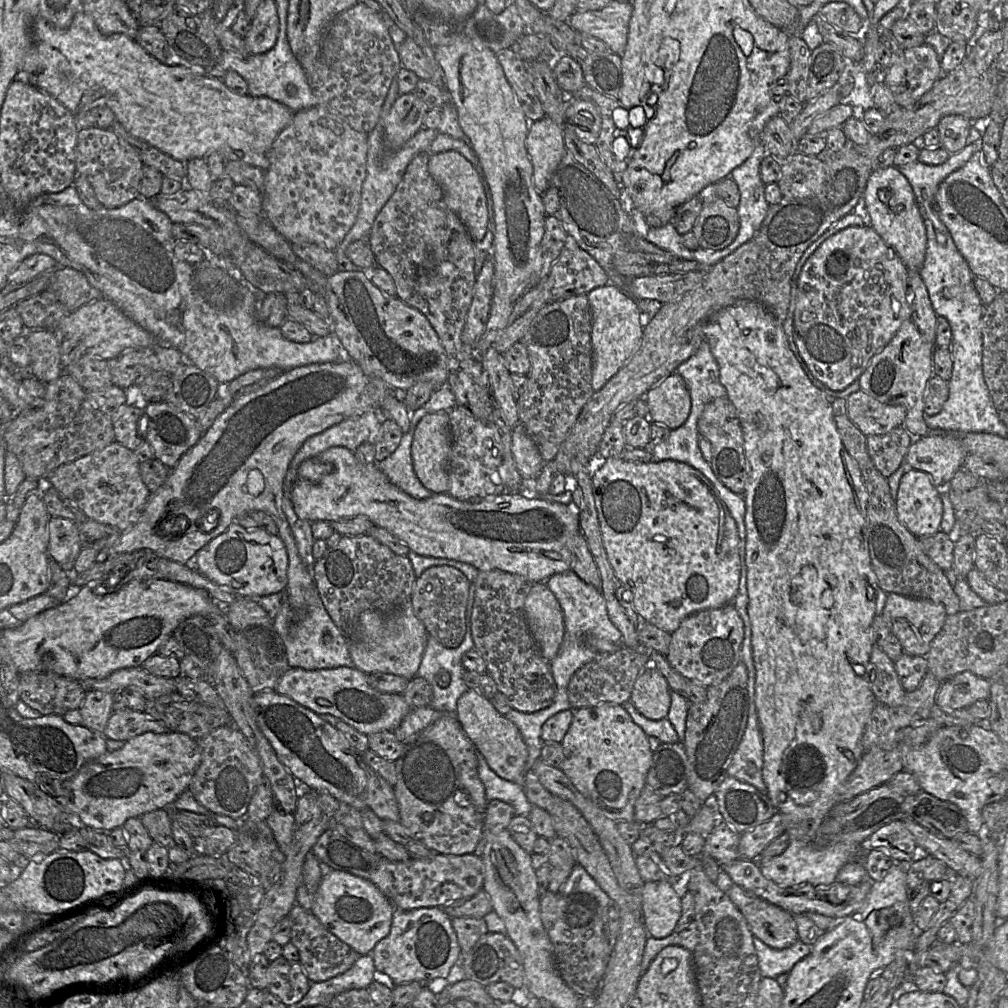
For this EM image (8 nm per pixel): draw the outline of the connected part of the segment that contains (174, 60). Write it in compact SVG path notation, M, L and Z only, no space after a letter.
M140 25L134 40L150 55L165 65L184 66L190 69L194 74L207 75L207 72L203 67L189 63L186 59L176 53L176 51L167 43L164 34L158 26Z

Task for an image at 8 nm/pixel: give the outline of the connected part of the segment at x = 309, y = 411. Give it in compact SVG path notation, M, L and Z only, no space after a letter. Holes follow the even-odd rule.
M353 360L342 363L319 363L296 367L281 373L264 386L235 399L190 448L169 470L165 482L155 491L150 492L148 500L138 521L126 531L120 533L118 540L109 548L96 550L83 547L79 551L73 566L73 571L81 573L90 568L96 561L105 560L107 554L120 552L137 552L150 550L155 555L182 565L194 566L196 553L209 541L224 532L232 522L243 513L260 511L270 515L278 528L278 536L285 544L288 554L288 583L285 589L287 602L295 610L308 606L308 598L314 583L311 569L307 567L298 552L296 541L287 518L283 512L284 479L289 464L302 444L311 436L316 435L341 421L364 414L370 410L381 409L387 396L395 393L382 380L366 375ZM259 470L264 477L264 489L258 496L253 496L247 489L248 474ZM184 516L188 525L179 536L166 538L157 534L160 522L180 520Z

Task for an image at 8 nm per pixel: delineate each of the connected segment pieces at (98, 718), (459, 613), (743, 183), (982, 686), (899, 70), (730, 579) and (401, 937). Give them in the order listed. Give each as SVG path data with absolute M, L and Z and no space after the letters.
M89 690L78 708L82 725L93 731L103 733L112 710L112 693Z
M441 565L426 569L414 582L410 604L428 635L446 648L457 648L466 633L466 608L470 581L457 568Z
M759 144L751 156L731 172L730 177L740 192L737 207L740 227L736 238L729 245L729 255L753 238L767 215L770 205L765 199L765 184L760 177L760 164L766 154L764 145Z
M964 671L941 684L935 704L942 708L966 709L977 700L989 700L990 694L990 680Z
M928 44L903 49L902 55L883 70L883 82L892 92L896 105L915 104L940 78L940 57Z
M619 456L605 459L604 463L592 473L591 479L599 528L608 562L616 578L628 591L632 605L641 620L671 634L679 628L686 617L702 610L719 608L733 602L738 592L741 575L738 529L718 492L700 471L687 463L674 460L636 463L624 460Z
M441 907L412 910L395 908L389 934L372 950L376 971L387 975L395 985L412 981L427 983L437 978L454 976L455 965L461 955L451 918Z

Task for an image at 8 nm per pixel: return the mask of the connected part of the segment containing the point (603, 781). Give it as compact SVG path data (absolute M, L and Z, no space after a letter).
M602 702L574 710L563 740L560 769L578 791L614 821L634 821L634 805L646 785L653 751L648 736L621 704Z

